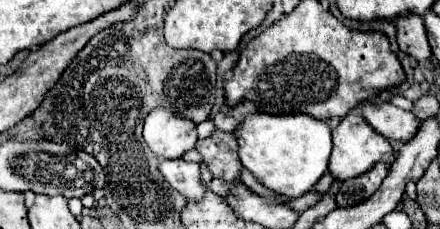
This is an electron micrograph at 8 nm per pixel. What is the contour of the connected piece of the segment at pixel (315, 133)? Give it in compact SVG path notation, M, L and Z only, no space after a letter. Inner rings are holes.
M256 113L246 117L238 131L238 155L242 165L268 189L286 195L302 197L318 179L328 171L328 159L332 151L332 135L326 121L318 121L310 115L266 115Z

